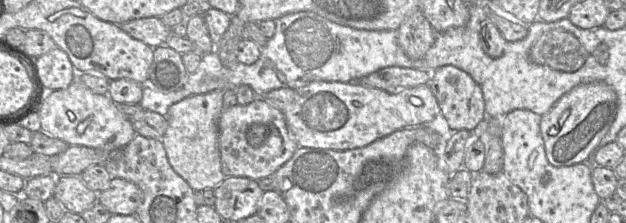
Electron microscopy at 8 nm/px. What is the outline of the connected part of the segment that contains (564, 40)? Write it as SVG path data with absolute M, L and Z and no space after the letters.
M556 29L546 32L534 42L530 48L529 61L572 73L585 64L588 54L574 34Z

